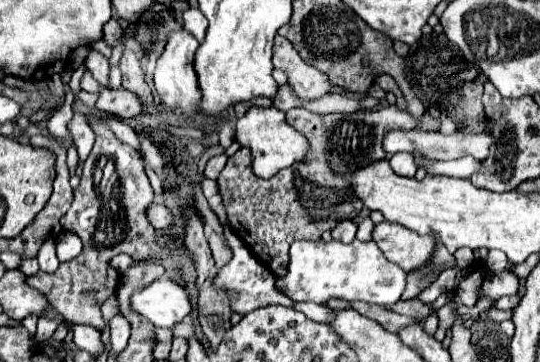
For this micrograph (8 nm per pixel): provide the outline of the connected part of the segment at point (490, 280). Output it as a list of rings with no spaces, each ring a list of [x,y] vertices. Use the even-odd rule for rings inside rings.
[[[503,270],[503,272],[497,272],[497,274],[489,272],[489,274],[485,274],[485,280],[481,284],[481,298],[475,304],[475,308],[463,308],[459,312],[465,318],[467,316],[477,318],[483,310],[491,308],[497,298],[517,294],[517,288],[519,288],[519,278],[513,272],[509,272],[509,270]]]

